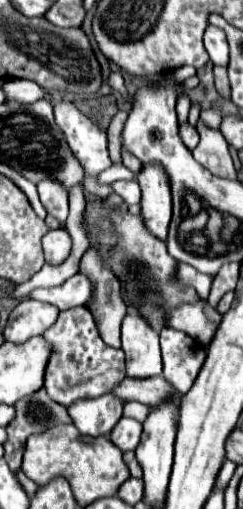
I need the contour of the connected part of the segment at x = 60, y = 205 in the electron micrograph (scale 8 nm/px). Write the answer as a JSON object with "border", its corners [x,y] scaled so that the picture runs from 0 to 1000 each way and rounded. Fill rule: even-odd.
{"border":[[[198,348],[189,356],[156,360],[156,379],[189,415],[263,438],[280,426],[280,371],[247,356]]]}

